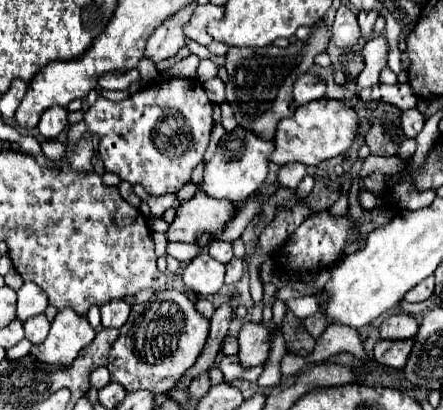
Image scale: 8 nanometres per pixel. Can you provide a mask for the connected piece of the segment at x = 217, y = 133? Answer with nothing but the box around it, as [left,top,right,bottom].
[203,123,226,161]

